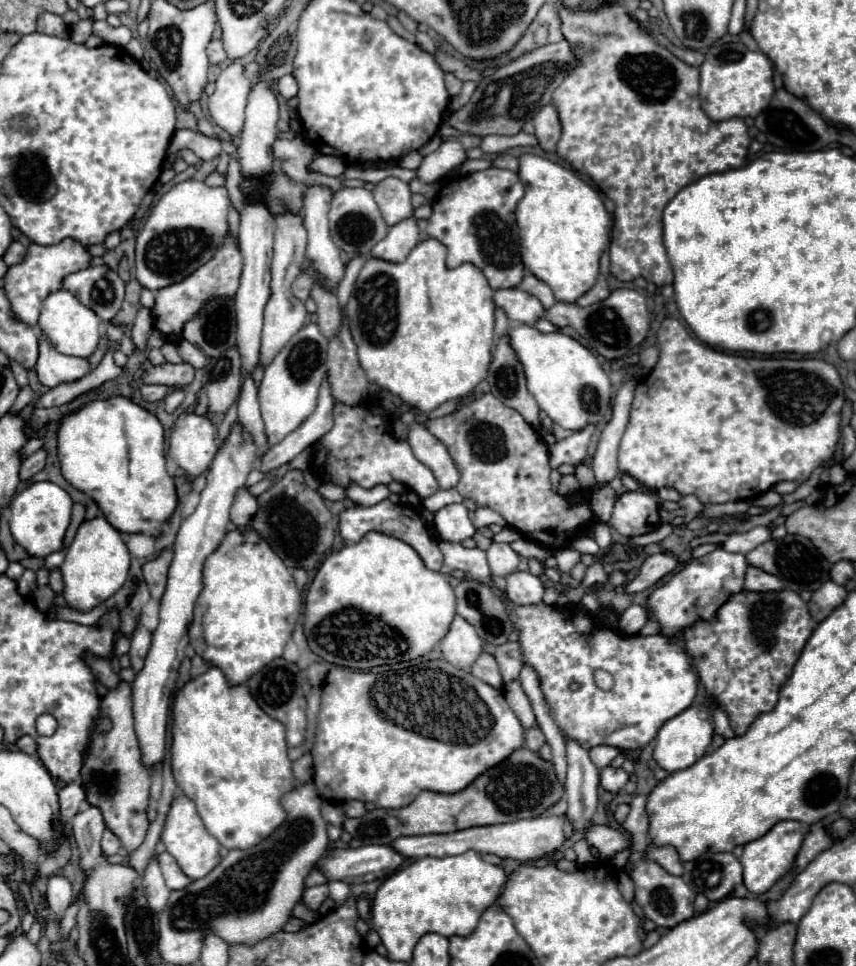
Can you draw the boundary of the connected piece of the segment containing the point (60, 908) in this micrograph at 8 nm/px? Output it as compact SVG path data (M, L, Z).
M53 875L47 881L47 905L61 919L67 907L73 903L73 887L63 875Z

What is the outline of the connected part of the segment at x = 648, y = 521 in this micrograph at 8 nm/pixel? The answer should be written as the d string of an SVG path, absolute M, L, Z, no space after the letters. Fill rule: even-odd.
M648 490L625 491L615 503L609 525L627 537L655 531L661 525L657 496Z

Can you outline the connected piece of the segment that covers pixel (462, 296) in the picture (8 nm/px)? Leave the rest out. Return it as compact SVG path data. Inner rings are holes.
M433 237L417 243L401 263L371 257L363 265L355 281L355 291L347 303L353 341L367 379L421 411L433 411L445 401L471 393L485 379L491 363L495 325L493 289L479 267L463 263L461 267L449 269L445 257L447 247Z

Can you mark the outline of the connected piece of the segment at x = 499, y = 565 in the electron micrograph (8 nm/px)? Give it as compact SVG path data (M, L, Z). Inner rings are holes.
M491 543L487 549L487 561L493 575L497 577L507 577L519 567L519 555L511 549L509 543Z

